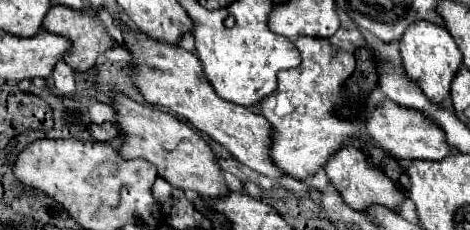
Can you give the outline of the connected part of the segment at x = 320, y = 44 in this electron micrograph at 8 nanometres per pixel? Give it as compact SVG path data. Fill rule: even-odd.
M302 37L294 45L296 45L296 49L302 55L302 65L296 67L296 69L280 71L278 73L278 91L272 93L270 97L266 97L262 103L258 103L256 111L262 113L274 125L274 135L272 135L272 139L274 139L274 143L272 143L272 159L274 159L274 163L282 171L286 171L290 177L304 181L306 177L316 175L328 163L328 159L336 151L340 151L342 147L348 147L348 145L358 147L358 149L364 149L366 147L366 143L370 141L370 137L368 137L362 121L366 119L366 109L370 105L370 97L364 97L364 99L350 97L344 91L344 81L356 69L354 55L350 55L348 51L342 51L342 49L334 49L328 43L328 39ZM344 105L356 105L358 107L358 113L356 113L354 119L340 119L336 115L336 109L340 109Z

